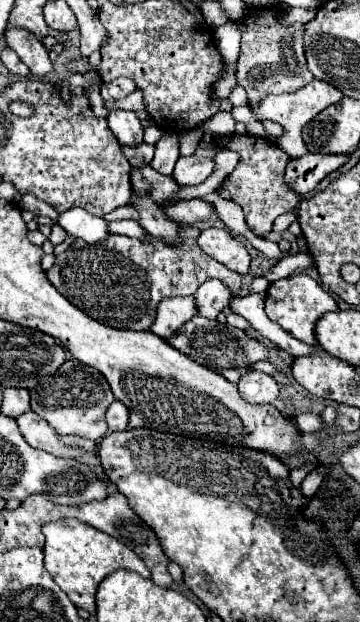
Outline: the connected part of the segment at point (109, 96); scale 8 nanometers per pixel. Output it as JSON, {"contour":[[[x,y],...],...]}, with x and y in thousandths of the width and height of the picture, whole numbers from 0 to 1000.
{"contour":[[[328,124],[306,133],[283,133],[283,159],[322,162],[361,153],[372,143],[378,143],[378,133],[361,124]]]}

